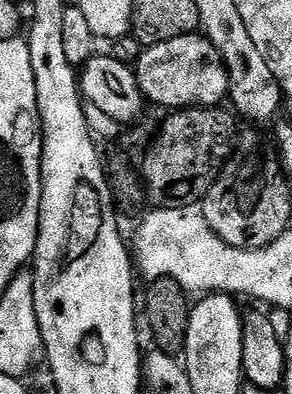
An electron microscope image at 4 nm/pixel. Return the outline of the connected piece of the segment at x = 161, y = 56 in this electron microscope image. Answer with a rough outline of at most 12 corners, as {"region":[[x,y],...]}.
{"region":[[203,32],[141,48],[145,102],[164,111],[229,96],[222,55]]}

